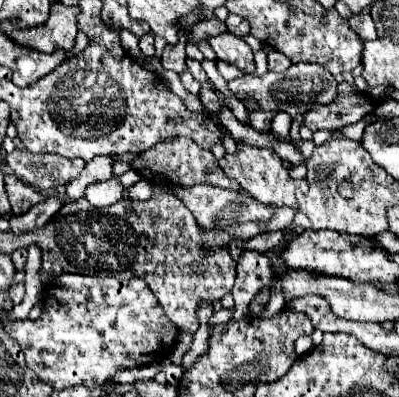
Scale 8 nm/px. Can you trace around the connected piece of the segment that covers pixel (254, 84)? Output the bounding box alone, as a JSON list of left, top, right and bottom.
[228,64,338,130]

